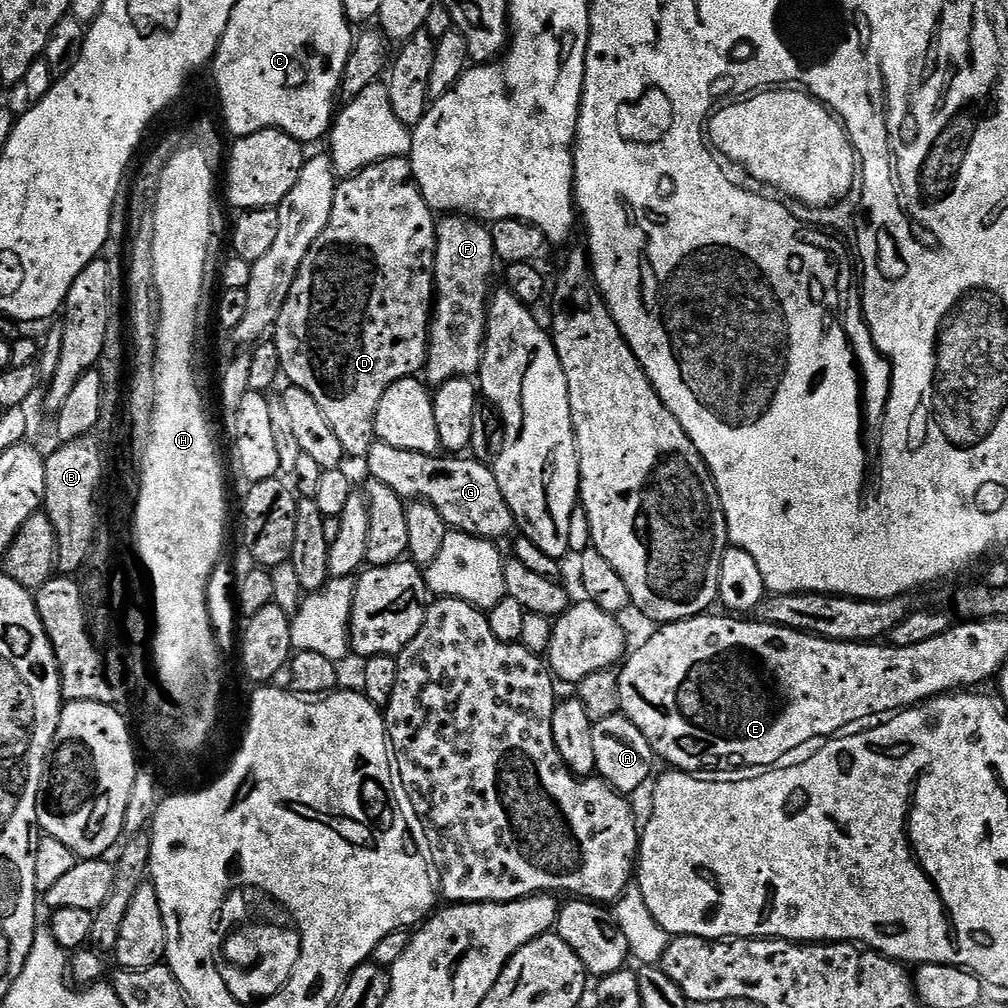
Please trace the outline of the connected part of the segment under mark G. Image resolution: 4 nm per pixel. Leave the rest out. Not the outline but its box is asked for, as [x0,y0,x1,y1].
[366,440,517,542]

